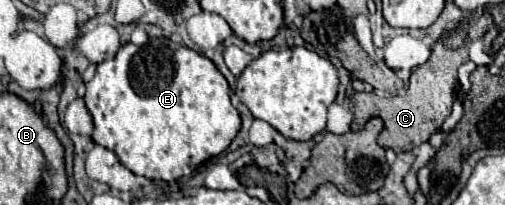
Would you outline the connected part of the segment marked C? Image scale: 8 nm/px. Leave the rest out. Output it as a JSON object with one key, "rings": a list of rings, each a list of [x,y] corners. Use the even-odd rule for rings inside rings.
{"rings":[[[471,38],[465,40],[463,46],[459,46],[457,50],[447,48],[441,40],[435,44],[431,58],[419,66],[413,74],[411,74],[411,84],[409,90],[405,92],[405,96],[401,98],[381,98],[375,94],[367,94],[361,92],[357,94],[357,102],[355,102],[355,118],[353,122],[359,122],[359,130],[365,126],[365,122],[371,116],[381,116],[385,122],[383,132],[379,134],[379,144],[383,148],[393,148],[395,152],[409,152],[413,148],[417,148],[421,142],[427,142],[429,136],[433,134],[433,130],[439,130],[439,126],[431,126],[433,120],[429,120],[429,116],[439,116],[439,118],[447,118],[451,114],[451,106],[455,102],[455,86],[457,86],[457,68],[469,60],[467,48],[469,48]]]}

